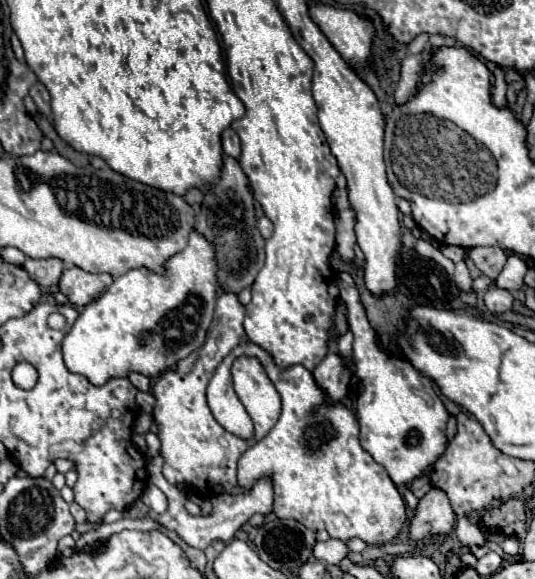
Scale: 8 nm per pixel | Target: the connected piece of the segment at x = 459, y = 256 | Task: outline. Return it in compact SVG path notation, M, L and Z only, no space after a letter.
M441 246L441 252L445 258L453 260L453 262L461 262L465 260L465 250L459 248L459 246Z

